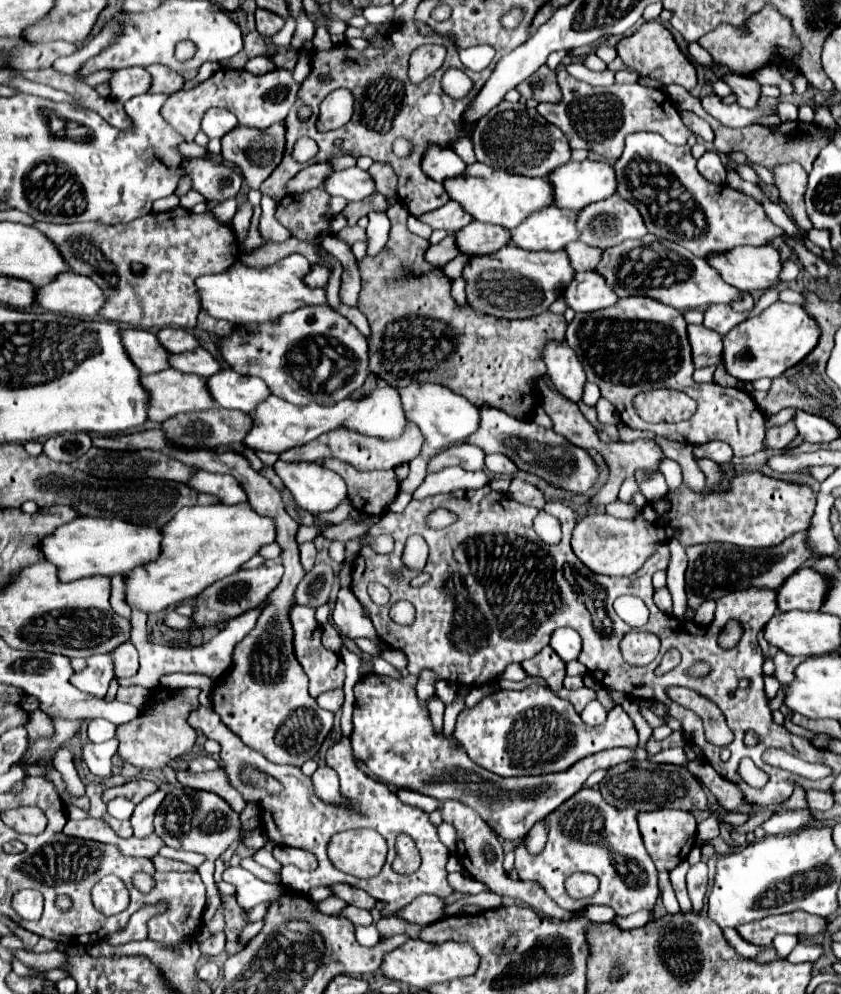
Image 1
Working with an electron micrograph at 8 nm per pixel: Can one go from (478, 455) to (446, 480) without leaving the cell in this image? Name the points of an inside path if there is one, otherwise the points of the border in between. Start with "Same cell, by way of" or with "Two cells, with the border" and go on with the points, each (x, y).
Two cells, with the border (427, 474), (435, 474), (439, 471), (444, 470), (444, 468), (449, 468), (452, 466), (459, 466), (460, 468), (463, 468), (467, 471), (485, 470)

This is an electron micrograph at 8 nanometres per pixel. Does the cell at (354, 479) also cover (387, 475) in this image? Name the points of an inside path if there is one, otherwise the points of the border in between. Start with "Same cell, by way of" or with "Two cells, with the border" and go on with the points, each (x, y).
Same cell, by way of (371, 483)

